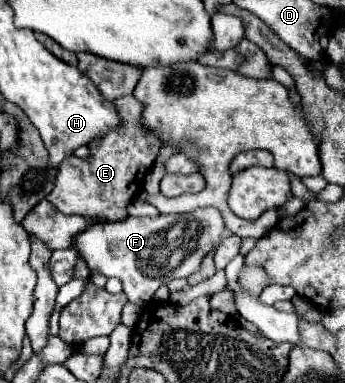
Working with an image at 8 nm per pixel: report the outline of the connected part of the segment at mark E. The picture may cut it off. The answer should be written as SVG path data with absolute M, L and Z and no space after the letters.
M124 96L114 100L114 106L120 116L120 126L116 130L108 130L102 138L94 138L94 142L86 144L90 150L88 158L70 156L66 158L56 174L54 190L48 200L68 216L82 216L88 220L124 220L128 216L128 204L142 190L146 164L152 164L160 152L158 140L152 138L146 130L138 126L140 118L140 102L132 96Z

